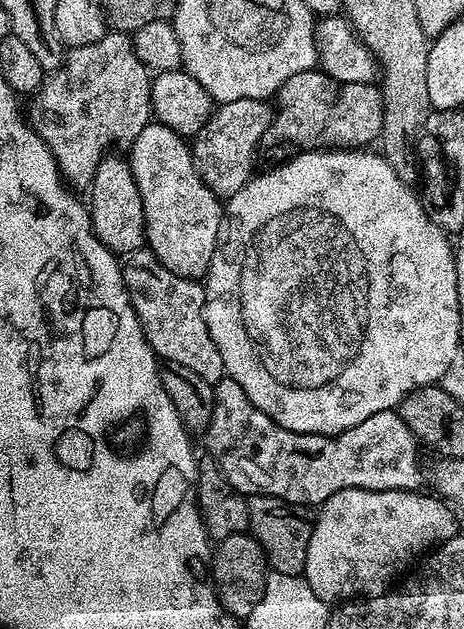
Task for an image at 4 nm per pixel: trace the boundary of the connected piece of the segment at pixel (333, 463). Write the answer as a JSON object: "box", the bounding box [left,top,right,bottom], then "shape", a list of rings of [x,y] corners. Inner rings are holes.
{"box":[204,377,423,505],"shape":[[[224,377],[213,388],[212,417],[204,432],[205,450],[222,470],[222,476],[242,495],[271,495],[291,505],[321,505],[344,489],[417,491],[423,486],[418,438],[397,410],[376,413],[338,436],[305,435],[278,427],[272,417],[260,413],[234,379]]]}

